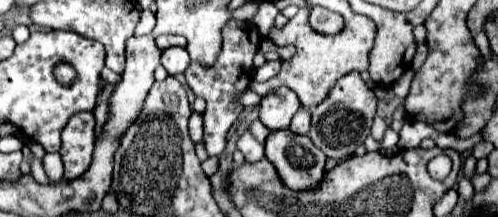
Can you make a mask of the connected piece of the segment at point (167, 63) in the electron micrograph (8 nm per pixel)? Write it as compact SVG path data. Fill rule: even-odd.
M172 46L172 48L166 48L162 52L162 66L168 70L168 74L180 74L188 68L190 64L190 58L188 58L188 52L180 46Z

